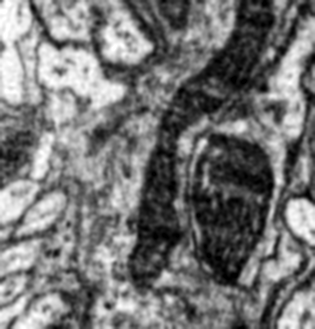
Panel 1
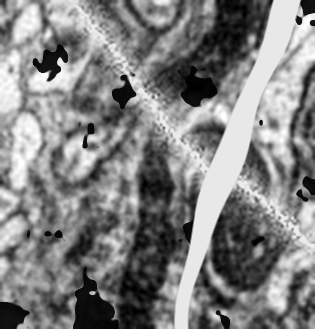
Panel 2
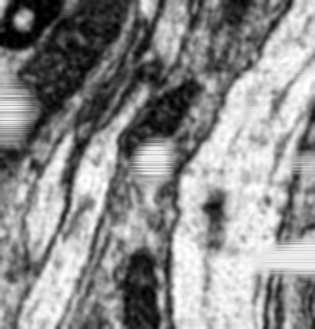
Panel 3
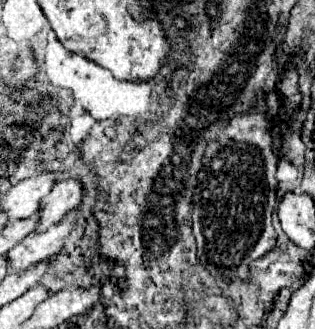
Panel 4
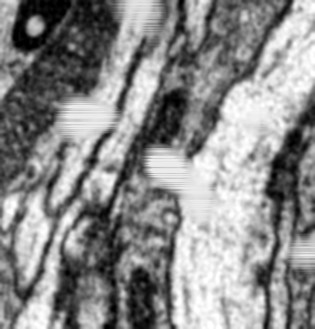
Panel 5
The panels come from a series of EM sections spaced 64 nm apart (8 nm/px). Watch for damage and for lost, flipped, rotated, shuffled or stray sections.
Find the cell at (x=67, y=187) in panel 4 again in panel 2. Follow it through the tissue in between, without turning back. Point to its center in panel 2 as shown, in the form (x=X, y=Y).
(x=12, y=233)

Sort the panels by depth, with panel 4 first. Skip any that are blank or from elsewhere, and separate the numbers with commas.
4, 1, 2, 3, 5

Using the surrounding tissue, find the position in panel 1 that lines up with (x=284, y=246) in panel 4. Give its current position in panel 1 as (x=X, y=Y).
(x=285, y=243)

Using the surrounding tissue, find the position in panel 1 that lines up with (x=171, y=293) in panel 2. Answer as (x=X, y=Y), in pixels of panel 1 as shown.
(x=171, y=282)

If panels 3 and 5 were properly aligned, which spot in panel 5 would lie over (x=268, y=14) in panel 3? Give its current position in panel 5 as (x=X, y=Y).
(x=264, y=17)

